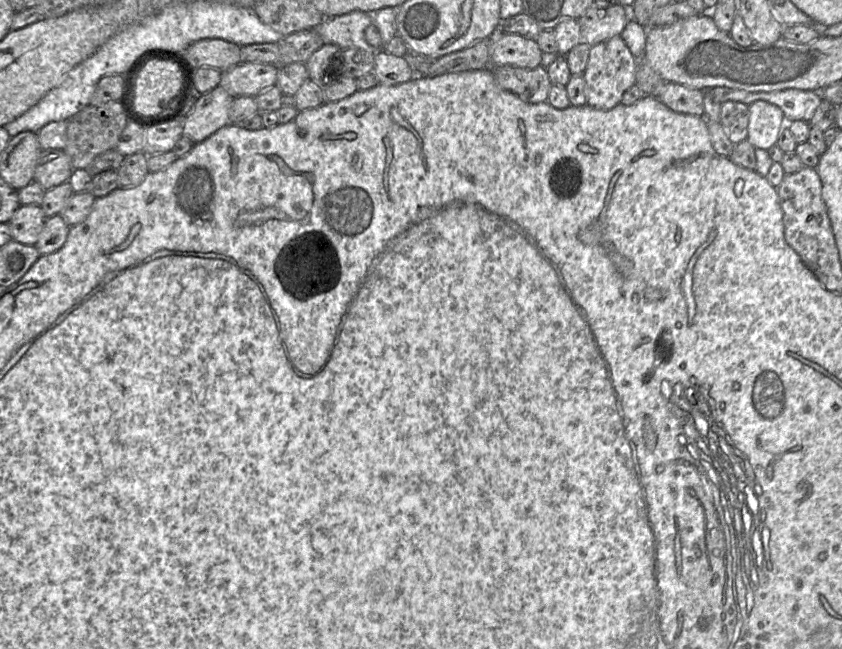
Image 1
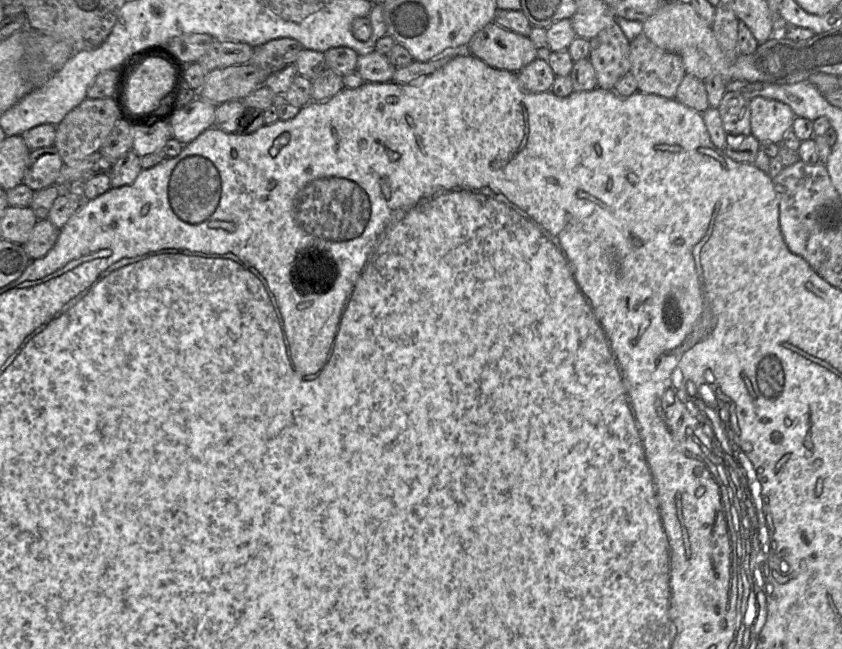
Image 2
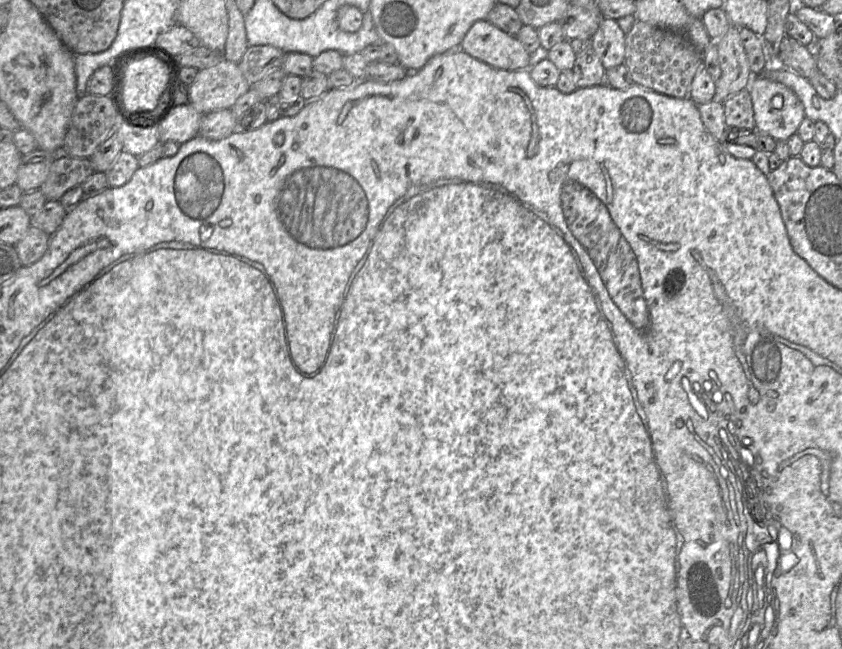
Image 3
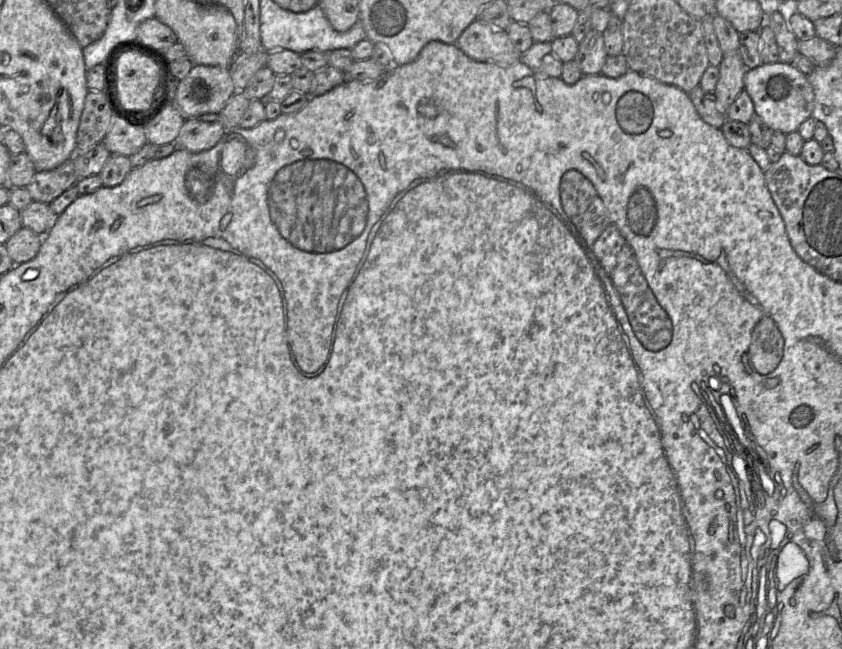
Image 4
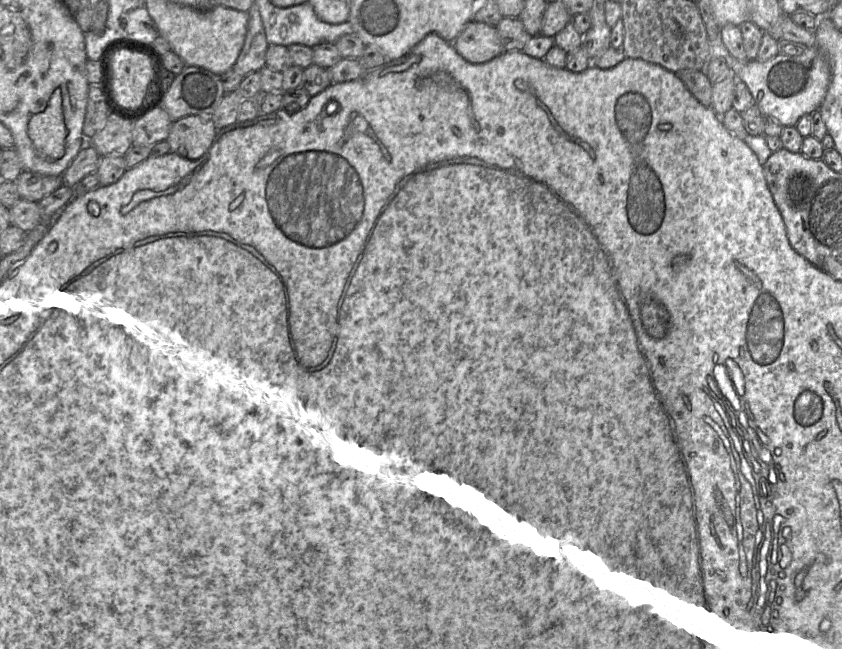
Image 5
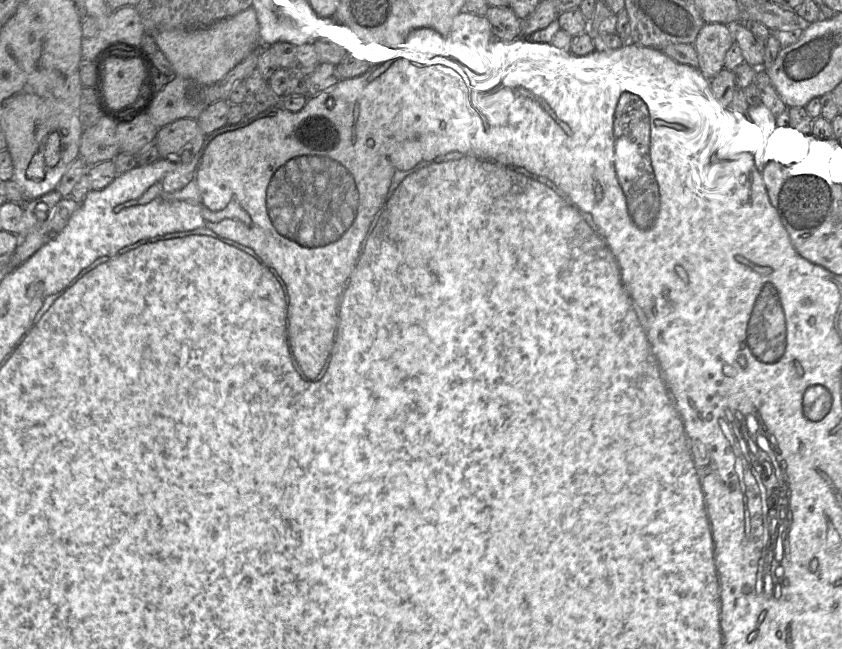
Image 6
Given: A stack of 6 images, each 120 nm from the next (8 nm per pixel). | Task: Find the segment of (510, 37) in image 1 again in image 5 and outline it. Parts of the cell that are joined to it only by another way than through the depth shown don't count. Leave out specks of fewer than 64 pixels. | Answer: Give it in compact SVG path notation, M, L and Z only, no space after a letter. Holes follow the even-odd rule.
M469 21L453 41L457 53L474 64L492 60L505 50L495 26Z

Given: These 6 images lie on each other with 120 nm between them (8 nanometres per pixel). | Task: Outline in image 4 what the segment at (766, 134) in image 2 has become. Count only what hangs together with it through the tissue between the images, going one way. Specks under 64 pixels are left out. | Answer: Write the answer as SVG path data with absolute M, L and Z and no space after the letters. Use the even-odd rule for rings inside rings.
M783 62L762 63L747 69L744 75L744 89L754 105L754 112L771 130L788 134L797 130L799 124L811 115L814 105L813 87L807 76L792 64Z

